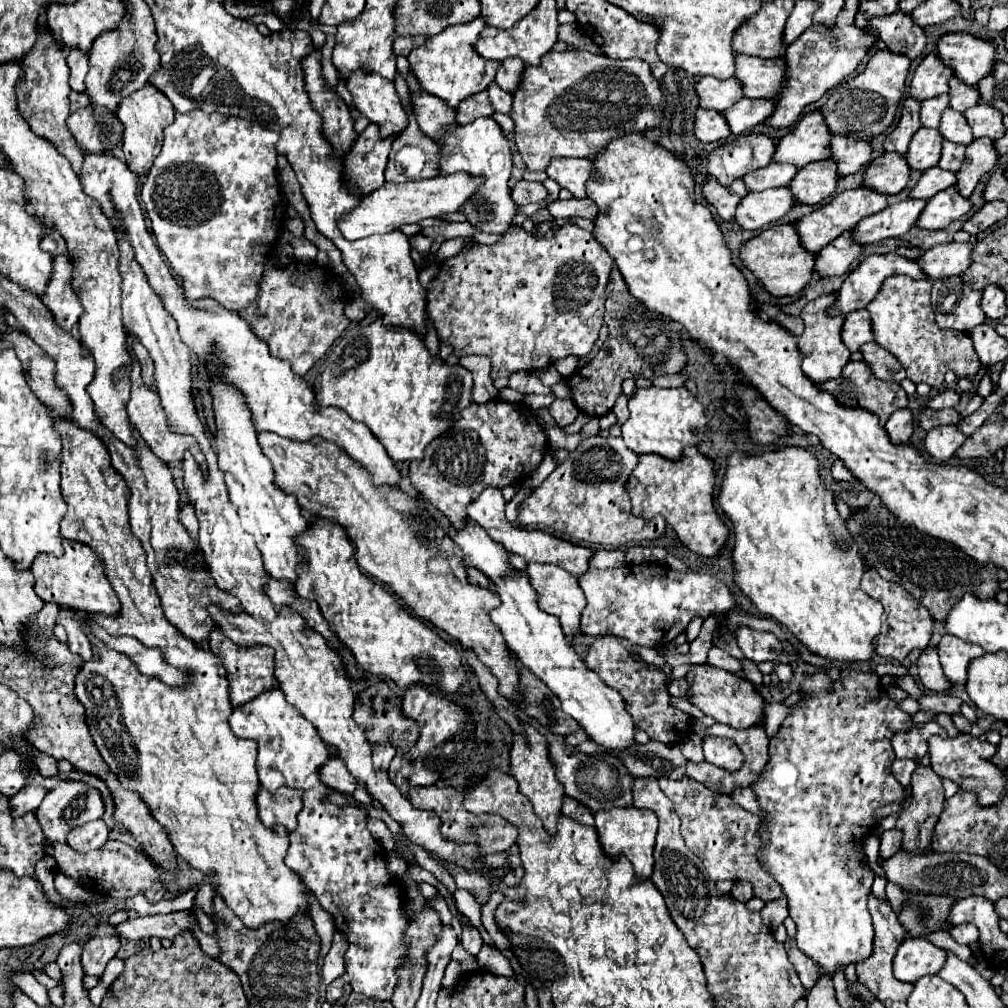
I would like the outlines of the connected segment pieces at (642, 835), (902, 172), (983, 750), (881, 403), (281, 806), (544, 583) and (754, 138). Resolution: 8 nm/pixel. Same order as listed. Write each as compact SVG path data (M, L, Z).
M630 806L630 808L598 810L598 812L594 812L594 820L596 820L598 838L600 838L606 854L608 856L624 854L634 864L638 878L650 878L652 868L654 868L652 850L654 850L654 838L656 838L656 830L658 830L656 814L652 810L638 810L638 808Z
M884 152L872 160L864 174L864 186L882 194L898 194L910 182L910 166L898 152Z
M960 732L954 738L932 736L928 740L928 754L930 754L930 764L932 764L934 772L938 776L942 776L942 778L956 780L964 790L974 790L978 794L980 806L996 804L1006 794L1004 774L1002 774L1000 768L996 768L990 762L990 758L994 756L994 752L996 752L994 744L982 742L982 740L978 740L978 738L974 738L972 734L966 734L966 732Z
M864 360L862 362L850 362L840 378L834 378L834 380L828 380L828 382L820 384L820 388L832 392L836 396L836 400L844 406L866 408L866 410L878 414L882 426L886 424L886 420L890 418L890 414L894 410L908 406L908 398L906 398L906 392L902 390L902 386L896 384L896 382L880 382L880 378L874 376L874 372L870 370L870 366Z
M282 786L276 790L276 794L268 792L266 788L260 788L256 794L256 808L258 818L266 824L282 824L290 832L296 830L296 816L304 806L304 792L296 788Z
M528 564L526 572L530 576L530 584L540 596L542 608L560 618L566 636L578 636L580 616L586 608L586 598L580 590L578 576L566 574L566 570L554 564Z
M766 134L738 136L726 146L716 148L708 156L708 174L720 184L728 186L748 172L760 170L770 164L776 152L776 144Z

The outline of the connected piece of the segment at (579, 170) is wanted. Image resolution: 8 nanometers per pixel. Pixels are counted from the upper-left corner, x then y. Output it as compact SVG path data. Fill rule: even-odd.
M556 158L546 170L548 178L568 188L576 198L586 198L586 182L592 176L592 162L586 158Z

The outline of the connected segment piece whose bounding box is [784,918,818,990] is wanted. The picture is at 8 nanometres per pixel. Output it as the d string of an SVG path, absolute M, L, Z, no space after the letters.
M786 918L784 922L786 930L788 930L788 938L786 938L786 952L790 956L790 962L794 964L798 976L800 976L800 982L806 990L810 990L818 978L818 970L814 966L814 960L808 958L798 946L796 946L796 926L792 922L792 918Z

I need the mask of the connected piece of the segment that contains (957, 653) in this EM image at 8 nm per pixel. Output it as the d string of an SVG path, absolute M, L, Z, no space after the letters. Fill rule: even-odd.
M944 634L938 644L938 654L940 654L940 664L946 678L952 684L964 684L968 662L972 658L982 656L984 650L980 646L974 646L970 642L962 642L960 638Z

